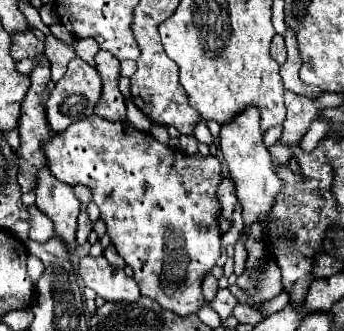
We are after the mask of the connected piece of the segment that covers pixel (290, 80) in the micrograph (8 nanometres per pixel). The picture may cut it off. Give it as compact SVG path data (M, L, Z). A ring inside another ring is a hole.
M287 29L287 33L285 33L285 45L287 45L287 61L281 65L283 85L289 91L295 91L299 95L311 97L311 93L315 93L315 89L311 89L309 85L303 85L303 81L299 81L301 61L299 61L299 53L295 49L295 35L291 33L291 29Z

